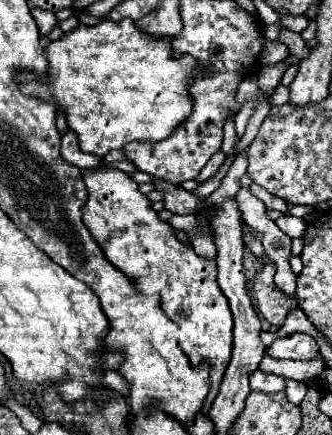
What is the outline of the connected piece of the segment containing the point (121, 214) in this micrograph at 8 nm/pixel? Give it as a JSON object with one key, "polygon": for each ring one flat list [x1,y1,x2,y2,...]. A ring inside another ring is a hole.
{"polygon":[[85,169,83,181,87,188,83,221,101,245,107,261,121,269,121,273,137,285,139,293,159,295,161,309,179,327,179,347,189,357,189,363,193,367,201,365,201,361,209,363,211,389,203,405,203,413,207,415,219,393,219,383,233,349,233,317,215,281,217,265,203,261,191,247,177,241,171,225,157,217,151,209,151,201,137,189,137,183,127,173,115,169]]}

